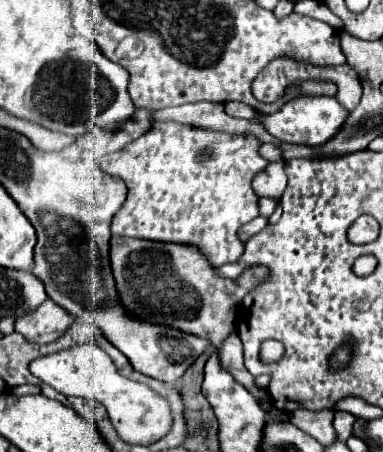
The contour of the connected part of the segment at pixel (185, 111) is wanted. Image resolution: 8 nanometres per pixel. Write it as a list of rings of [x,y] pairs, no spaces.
[[[192,102],[192,104],[182,104],[174,108],[164,108],[154,112],[154,122],[158,120],[174,120],[174,122],[184,122],[190,126],[208,126],[208,130],[232,130],[236,134],[242,134],[248,130],[248,134],[256,134],[262,142],[276,142],[262,126],[260,122],[254,120],[242,120],[242,118],[232,118],[224,112],[222,104],[216,102]]]

